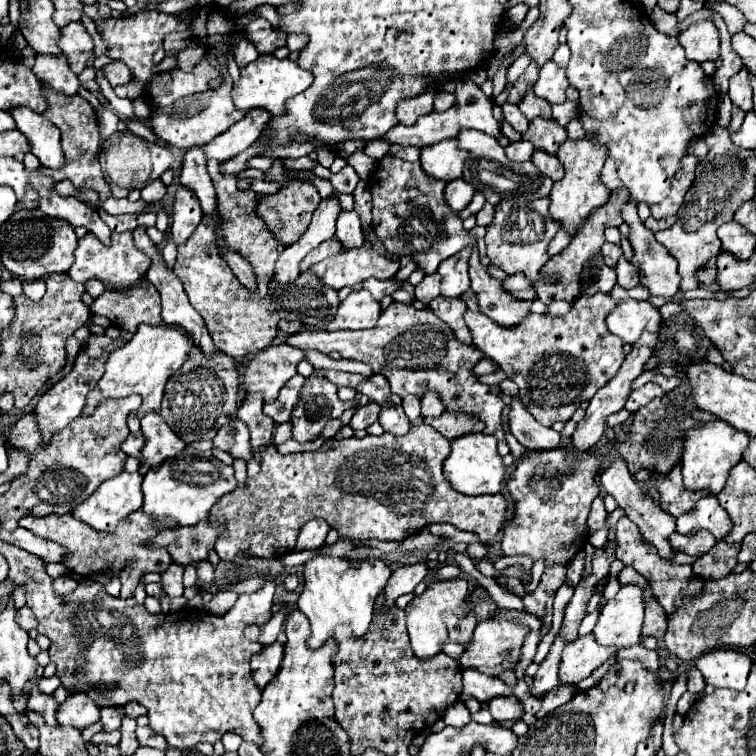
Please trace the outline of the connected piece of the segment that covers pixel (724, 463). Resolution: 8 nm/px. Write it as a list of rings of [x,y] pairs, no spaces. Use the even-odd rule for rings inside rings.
[[[709,421],[701,429],[687,431],[685,451],[683,451],[683,485],[689,491],[709,491],[711,495],[719,495],[725,487],[729,471],[741,461],[741,455],[749,443],[749,435],[737,431],[725,421]]]

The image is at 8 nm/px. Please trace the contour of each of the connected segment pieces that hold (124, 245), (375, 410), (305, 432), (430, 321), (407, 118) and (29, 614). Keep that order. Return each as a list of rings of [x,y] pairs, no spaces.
[[[113,231],[109,245],[101,243],[93,233],[87,233],[83,239],[79,239],[79,247],[75,249],[75,263],[71,265],[71,271],[67,271],[67,275],[77,283],[97,279],[103,281],[109,289],[129,289],[145,277],[149,265],[151,259],[135,245],[133,231]]]
[[[369,403],[365,407],[357,407],[355,413],[353,413],[353,419],[351,419],[351,429],[359,431],[359,429],[367,429],[369,425],[373,425],[377,421],[377,415],[379,415],[379,405],[377,403]]]
[[[313,373],[305,383],[307,391],[303,391],[295,411],[291,413],[293,439],[299,443],[313,441],[333,415],[341,415],[347,409],[347,405],[337,397],[337,385],[331,381]]]
[[[393,301],[385,311],[381,311],[379,315],[379,321],[373,329],[363,329],[363,331],[303,331],[303,333],[295,333],[293,337],[287,339],[289,345],[293,347],[299,347],[299,349],[317,349],[325,355],[333,353],[333,351],[339,351],[343,359],[357,359],[357,361],[363,361],[367,365],[371,365],[373,373],[381,373],[389,385],[391,385],[391,391],[397,393],[399,397],[407,397],[407,395],[415,395],[415,397],[423,397],[425,393],[433,391],[439,395],[445,411],[449,413],[467,413],[467,415],[473,415],[477,419],[481,419],[485,423],[485,429],[483,433],[487,435],[495,435],[497,441],[499,441],[499,455],[505,457],[511,449],[505,441],[505,431],[503,431],[503,425],[501,425],[501,411],[505,407],[503,403],[503,391],[499,385],[483,385],[479,381],[477,375],[473,375],[473,367],[483,359],[483,353],[475,347],[475,345],[465,345],[461,343],[453,329],[441,321],[433,309],[415,309],[413,305],[407,305],[407,303],[397,303]]]
[[[427,91],[415,99],[405,99],[397,107],[397,119],[403,125],[409,125],[409,127],[415,125],[421,115],[427,115],[433,111],[433,95],[435,95],[433,91]]]
[[[25,605],[19,609],[19,615],[17,615],[17,623],[25,629],[25,631],[31,631],[37,627],[37,617],[33,615],[33,611]]]

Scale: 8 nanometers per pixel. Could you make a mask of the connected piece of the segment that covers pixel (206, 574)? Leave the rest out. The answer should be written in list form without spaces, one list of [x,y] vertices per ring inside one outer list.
[[[205,561],[199,569],[197,569],[197,573],[199,573],[199,581],[201,581],[201,591],[209,591],[209,587],[211,587],[211,583],[213,583],[213,577],[215,577],[215,567],[209,563],[209,561]]]

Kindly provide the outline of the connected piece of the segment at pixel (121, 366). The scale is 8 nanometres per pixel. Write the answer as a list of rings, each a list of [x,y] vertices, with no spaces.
[[[161,321],[159,325],[145,325],[145,323],[139,325],[137,333],[125,343],[125,347],[109,355],[109,361],[105,363],[105,375],[87,397],[87,405],[83,413],[89,415],[103,399],[119,399],[131,393],[139,393],[143,397],[143,405],[135,411],[139,419],[149,411],[159,411],[167,379],[185,363],[191,351],[193,351],[193,343],[179,329],[179,325],[167,325],[165,321]]]

